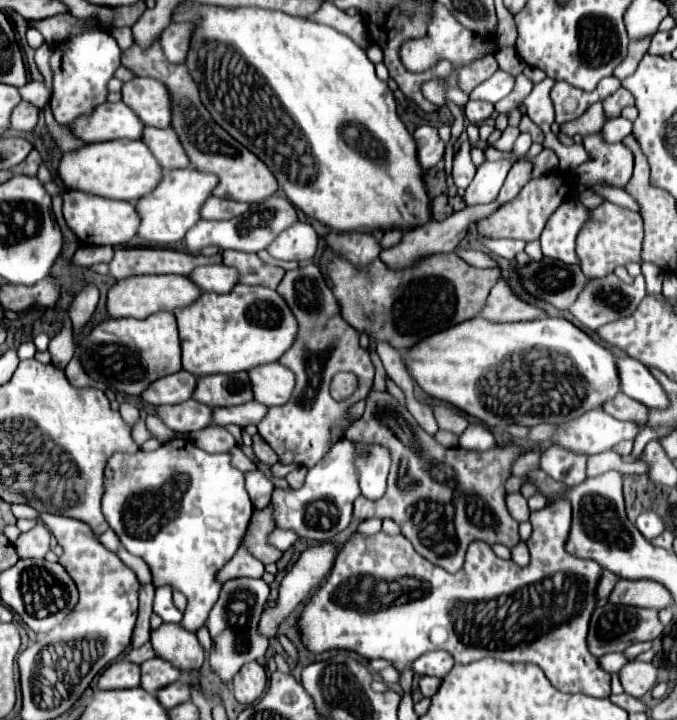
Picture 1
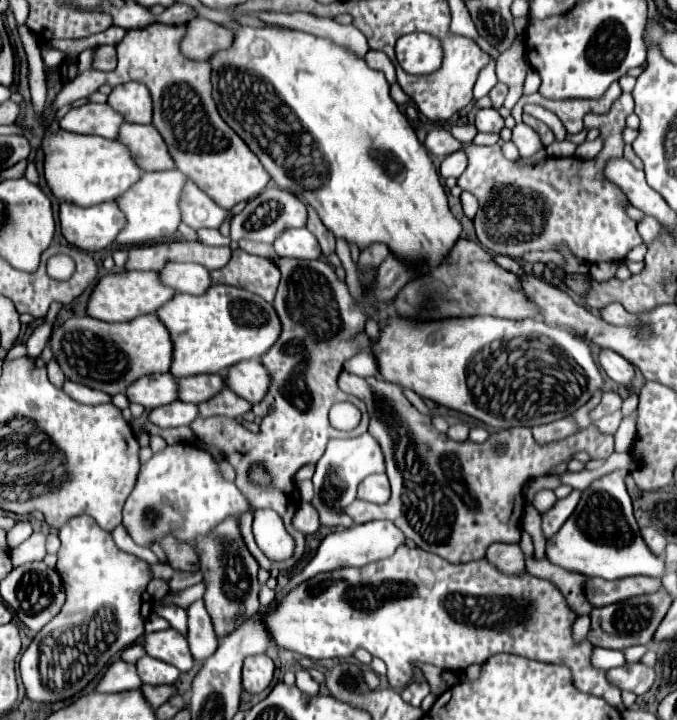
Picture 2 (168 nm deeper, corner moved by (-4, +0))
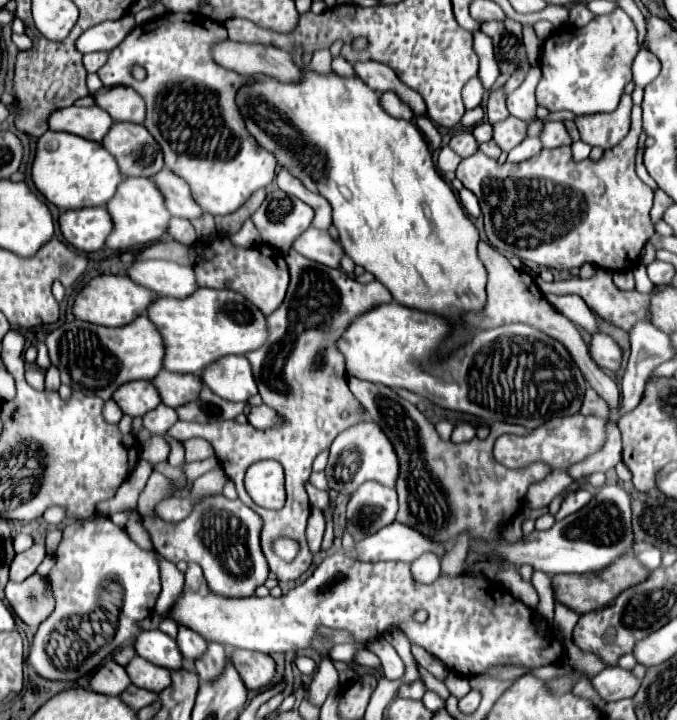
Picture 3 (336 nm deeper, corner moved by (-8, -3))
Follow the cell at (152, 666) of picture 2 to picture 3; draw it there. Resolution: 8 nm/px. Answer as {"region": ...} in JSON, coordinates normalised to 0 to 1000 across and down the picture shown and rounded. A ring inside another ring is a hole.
{"region":[[[198,911],[189,925],[189,939],[195,944],[195,950],[213,956],[213,958],[222,958],[222,961],[239,961],[242,956],[248,956],[251,950],[251,931],[242,931],[236,925],[227,925],[222,922],[219,917],[207,914],[207,911]]]}

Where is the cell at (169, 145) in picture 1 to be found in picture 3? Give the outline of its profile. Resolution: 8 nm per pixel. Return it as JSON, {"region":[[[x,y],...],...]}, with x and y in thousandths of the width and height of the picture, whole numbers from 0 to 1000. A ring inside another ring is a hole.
{"region":[[[168,169],[151,203],[171,219],[177,239],[189,244],[225,244],[239,236],[236,203],[210,172]]]}

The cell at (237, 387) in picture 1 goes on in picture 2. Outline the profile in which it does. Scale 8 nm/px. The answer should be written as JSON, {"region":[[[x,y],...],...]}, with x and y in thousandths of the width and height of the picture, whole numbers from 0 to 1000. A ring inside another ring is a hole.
{"region":[[[284,521],[266,526],[266,557],[295,563],[334,540],[328,521]]]}

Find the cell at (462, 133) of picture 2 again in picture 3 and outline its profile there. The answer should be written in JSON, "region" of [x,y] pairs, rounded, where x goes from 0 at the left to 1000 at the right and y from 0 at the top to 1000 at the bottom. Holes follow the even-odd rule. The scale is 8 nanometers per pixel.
{"region":[[[709,169],[706,175],[700,175],[697,186],[700,186],[700,192],[703,192],[706,200],[721,197],[721,194],[727,194],[727,172],[724,169]]]}

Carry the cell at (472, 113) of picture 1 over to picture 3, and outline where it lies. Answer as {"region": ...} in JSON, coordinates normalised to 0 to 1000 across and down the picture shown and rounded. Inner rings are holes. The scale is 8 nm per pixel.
{"region":[[[753,161],[744,169],[730,172],[730,197],[742,206],[742,211],[753,211],[759,203],[765,203],[777,192],[780,172],[774,167],[765,167]]]}

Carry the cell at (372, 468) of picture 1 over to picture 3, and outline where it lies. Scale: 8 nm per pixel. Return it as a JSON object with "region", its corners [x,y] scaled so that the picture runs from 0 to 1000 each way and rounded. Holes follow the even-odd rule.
{"region":[[[538,669],[517,689],[511,706],[511,739],[523,747],[523,753],[532,753],[561,733],[579,728],[585,722],[585,711],[588,694],[582,678]]]}

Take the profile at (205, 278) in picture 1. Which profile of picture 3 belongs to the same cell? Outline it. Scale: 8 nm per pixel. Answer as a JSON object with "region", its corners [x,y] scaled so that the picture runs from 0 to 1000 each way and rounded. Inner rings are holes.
{"region":[[[207,361],[198,364],[186,381],[233,411],[272,414],[290,403],[287,372],[251,361]]]}

